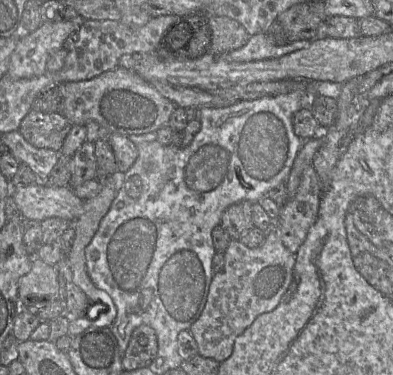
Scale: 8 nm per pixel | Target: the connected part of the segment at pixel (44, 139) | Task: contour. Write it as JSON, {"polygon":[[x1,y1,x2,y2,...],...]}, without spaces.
{"polygon":[[31,109,21,121,18,132,36,148,60,152,72,126,62,113,42,113]]}

